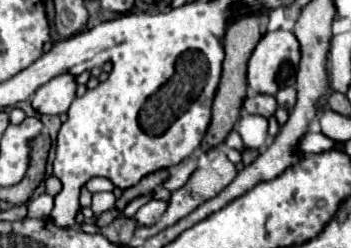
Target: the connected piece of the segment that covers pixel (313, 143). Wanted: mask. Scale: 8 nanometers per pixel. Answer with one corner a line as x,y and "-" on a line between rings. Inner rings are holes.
321,111
315,116
309,125
309,130
307,130
307,136
303,136
299,140
299,146
297,146
297,152
301,156
305,154
313,154
313,152
325,152
325,150
331,150
335,146
335,142
327,136
321,134
319,116

